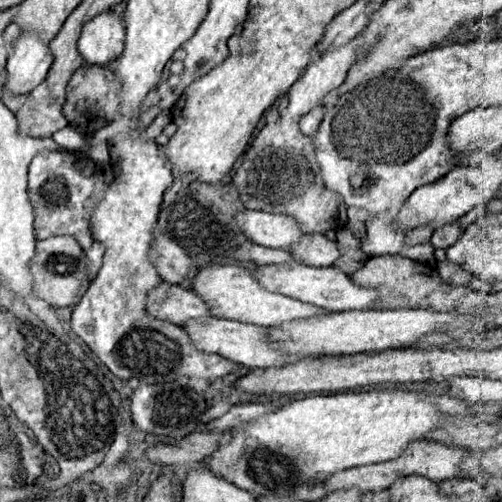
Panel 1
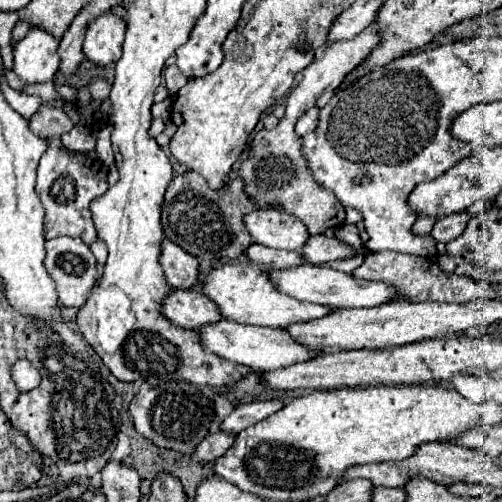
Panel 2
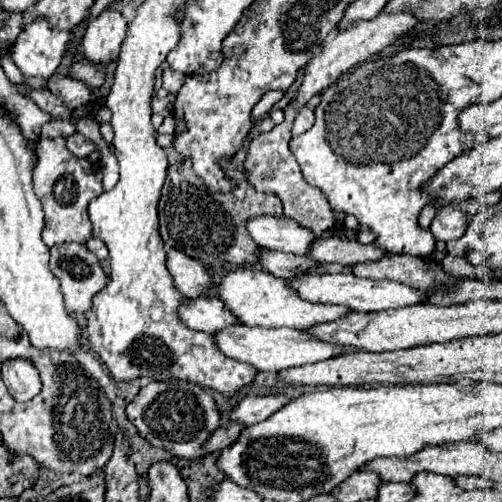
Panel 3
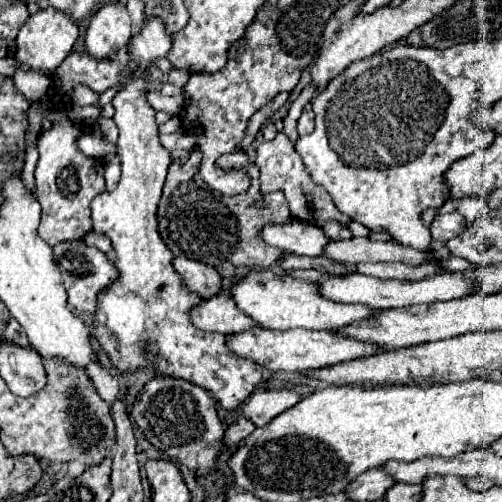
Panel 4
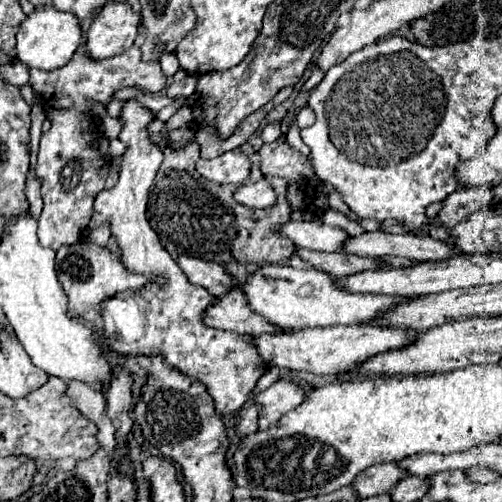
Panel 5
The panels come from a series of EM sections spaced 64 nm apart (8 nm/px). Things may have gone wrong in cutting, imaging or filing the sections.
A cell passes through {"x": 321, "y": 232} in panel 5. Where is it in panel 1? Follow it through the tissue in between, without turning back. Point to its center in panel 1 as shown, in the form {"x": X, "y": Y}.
{"x": 272, "y": 231}

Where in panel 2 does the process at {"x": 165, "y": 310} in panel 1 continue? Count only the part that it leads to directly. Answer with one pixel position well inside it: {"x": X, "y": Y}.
{"x": 184, "y": 307}

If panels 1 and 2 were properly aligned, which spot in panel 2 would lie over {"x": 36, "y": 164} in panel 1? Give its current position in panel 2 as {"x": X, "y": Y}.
{"x": 44, "y": 165}

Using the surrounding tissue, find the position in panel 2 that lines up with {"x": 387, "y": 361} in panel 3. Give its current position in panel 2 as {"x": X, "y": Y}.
{"x": 388, "y": 360}

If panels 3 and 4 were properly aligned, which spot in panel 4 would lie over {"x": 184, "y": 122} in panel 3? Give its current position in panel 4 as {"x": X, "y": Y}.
{"x": 188, "y": 123}

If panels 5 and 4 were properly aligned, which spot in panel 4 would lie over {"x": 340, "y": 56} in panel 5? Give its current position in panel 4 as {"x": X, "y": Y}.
{"x": 342, "y": 61}

